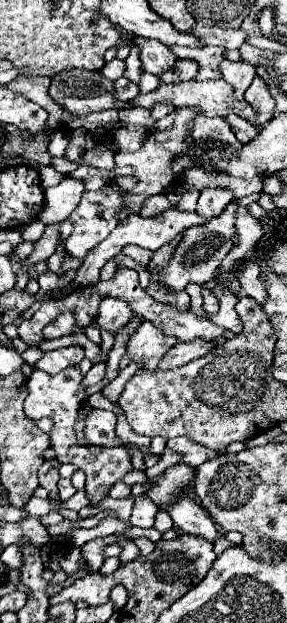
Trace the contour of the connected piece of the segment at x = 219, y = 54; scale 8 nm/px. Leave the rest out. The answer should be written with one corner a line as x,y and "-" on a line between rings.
171,45
169,47
171,53
175,53
179,59
183,57
191,57
199,63
199,73
197,73
197,81
205,81
205,79
217,79
217,63
223,61
223,51
219,47
201,47
201,49
191,49
191,47
181,47
181,45

